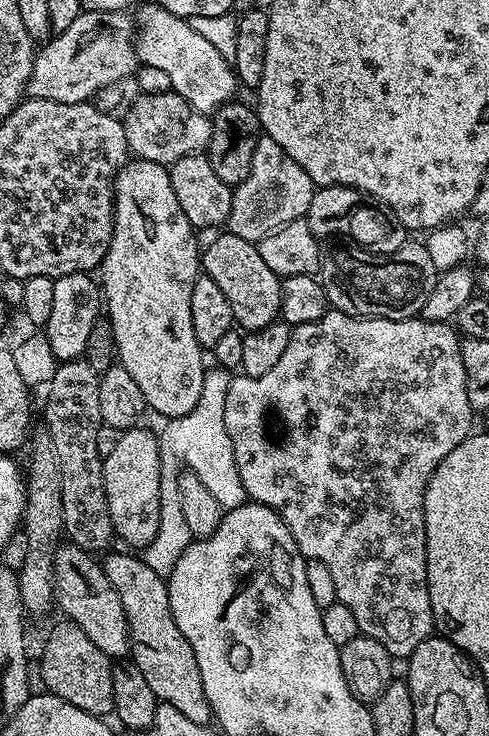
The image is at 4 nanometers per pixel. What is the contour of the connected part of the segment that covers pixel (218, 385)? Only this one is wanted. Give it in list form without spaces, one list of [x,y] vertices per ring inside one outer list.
[[[212,366],[204,373],[202,398],[198,406],[185,416],[175,417],[168,428],[168,444],[185,460],[187,471],[198,474],[206,490],[227,510],[245,503],[242,478],[238,478],[238,466],[234,462],[234,446],[230,446],[230,434],[226,434],[226,390],[230,390],[233,373],[229,369]]]

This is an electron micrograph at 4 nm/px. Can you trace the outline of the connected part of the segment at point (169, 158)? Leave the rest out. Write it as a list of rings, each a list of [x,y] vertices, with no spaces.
[[[171,90],[152,92],[149,96],[148,93],[141,94],[122,118],[122,123],[129,153],[146,162],[158,162],[165,166],[178,162],[178,158],[203,153],[210,142],[212,129],[209,113],[194,110],[186,98]]]

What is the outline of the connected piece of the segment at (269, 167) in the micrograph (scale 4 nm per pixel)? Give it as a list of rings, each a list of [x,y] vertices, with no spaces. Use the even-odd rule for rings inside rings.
[[[261,135],[258,146],[254,146],[250,174],[241,184],[232,188],[227,231],[234,233],[238,238],[246,238],[246,242],[259,245],[262,238],[270,238],[270,234],[282,230],[282,226],[287,226],[288,223],[295,220],[305,219],[310,210],[313,191],[314,185],[310,174],[306,174],[306,170],[302,170],[302,166],[298,166],[298,162],[294,162],[294,158],[290,158],[290,154],[286,154],[286,150],[282,150],[282,146],[278,146],[278,142],[274,142],[274,138]]]

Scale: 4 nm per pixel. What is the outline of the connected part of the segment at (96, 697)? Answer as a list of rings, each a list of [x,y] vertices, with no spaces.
[[[64,618],[61,624],[52,628],[44,649],[40,652],[40,676],[51,695],[62,698],[62,702],[70,702],[70,706],[78,706],[78,710],[86,710],[86,714],[108,718],[113,715],[114,678],[112,677],[113,661],[82,631],[74,621]]]

